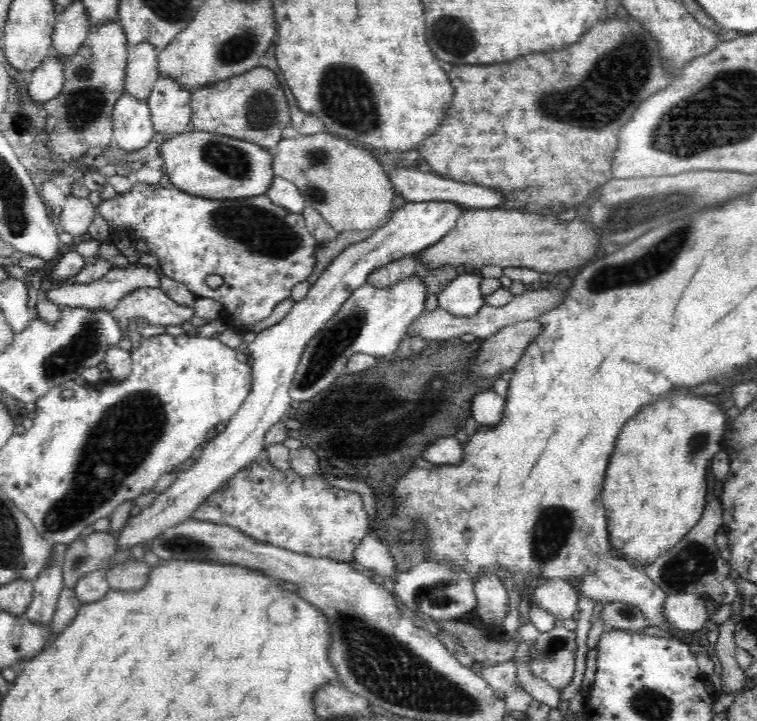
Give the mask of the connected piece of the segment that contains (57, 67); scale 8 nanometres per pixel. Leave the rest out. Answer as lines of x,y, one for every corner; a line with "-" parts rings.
55,56
46,57
41,66
33,70
28,84
28,96
34,104
46,104
58,96
64,86
63,62

